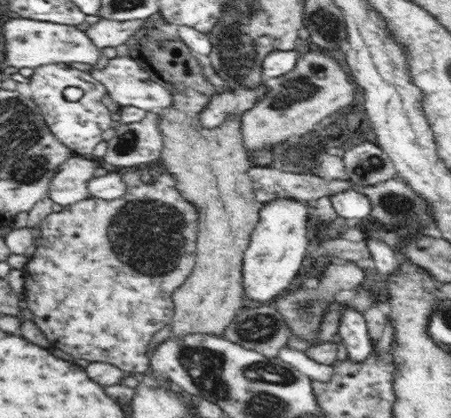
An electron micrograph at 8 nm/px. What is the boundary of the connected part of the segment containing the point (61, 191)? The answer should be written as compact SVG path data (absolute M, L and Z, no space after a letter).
M75 154L59 166L58 172L50 180L48 196L53 199L54 203L63 207L86 199L90 194L88 182L95 176L95 170L99 167L100 164L93 157L86 158Z

